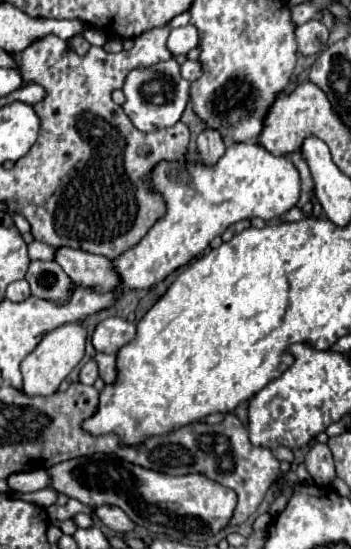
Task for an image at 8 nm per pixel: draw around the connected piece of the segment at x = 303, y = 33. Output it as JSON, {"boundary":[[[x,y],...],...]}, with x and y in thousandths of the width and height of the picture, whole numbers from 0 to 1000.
{"boundary":[[[889,35],[866,46],[849,46],[843,49],[843,78],[849,78],[849,97],[860,97],[860,100],[912,97],[934,78],[929,46],[906,35]]]}

